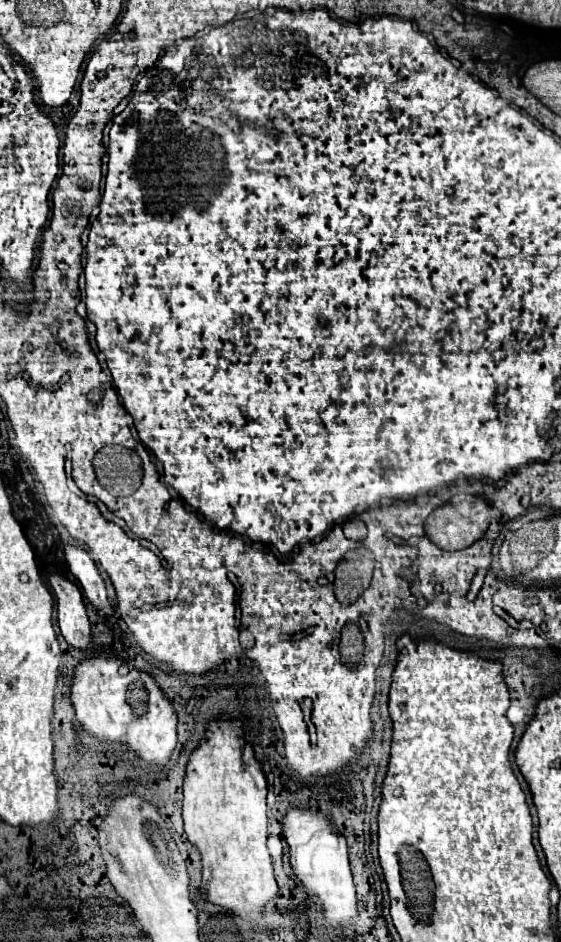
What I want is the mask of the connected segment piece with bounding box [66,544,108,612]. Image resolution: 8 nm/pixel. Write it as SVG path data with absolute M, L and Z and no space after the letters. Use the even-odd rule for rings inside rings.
M68 544L66 546L66 562L70 572L76 576L76 580L82 586L84 596L88 598L88 602L98 610L104 612L108 606L108 598L106 598L106 588L104 588L104 580L94 564L94 560L86 554L86 550Z

